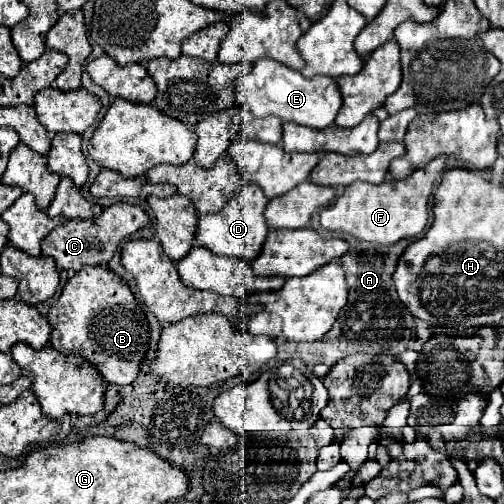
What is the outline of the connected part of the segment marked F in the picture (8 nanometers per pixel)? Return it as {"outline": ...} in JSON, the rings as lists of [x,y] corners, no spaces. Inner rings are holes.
{"outline":[[[436,157],[426,167],[412,173],[402,181],[384,181],[380,185],[372,183],[352,183],[344,193],[326,209],[320,211],[320,225],[330,231],[342,231],[358,237],[360,241],[392,245],[400,239],[412,239],[422,235],[428,221],[428,197],[442,171],[446,169],[446,159]]]}

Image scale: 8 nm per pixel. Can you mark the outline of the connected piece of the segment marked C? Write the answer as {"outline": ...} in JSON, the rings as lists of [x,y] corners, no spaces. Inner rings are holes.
{"outline":[[[114,203],[106,207],[96,219],[64,221],[60,227],[50,231],[42,241],[42,255],[52,257],[58,269],[80,271],[86,265],[106,265],[120,243],[146,225],[150,225],[150,217],[140,207],[130,203]]]}

